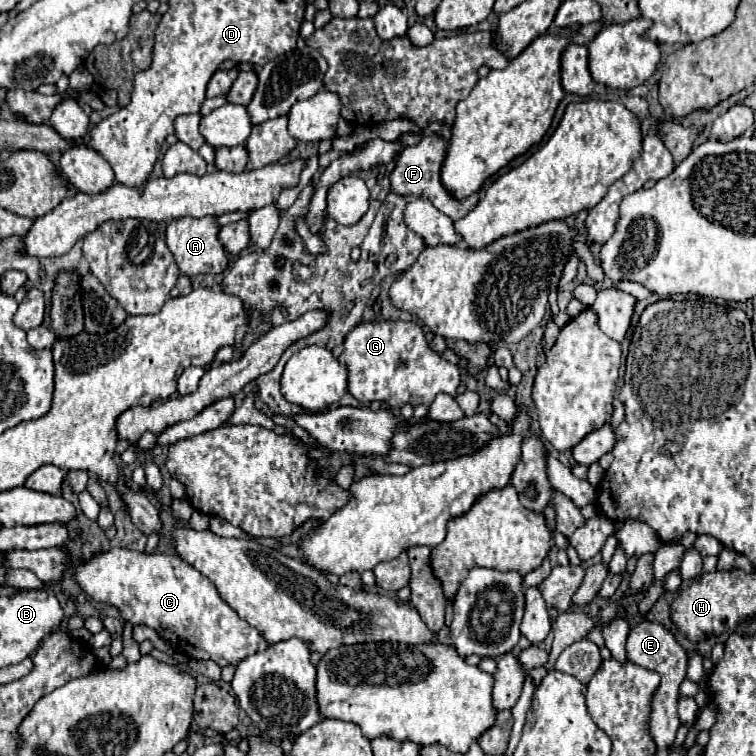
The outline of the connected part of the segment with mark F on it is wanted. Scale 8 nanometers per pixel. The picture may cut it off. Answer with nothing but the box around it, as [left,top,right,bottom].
[389,132,479,220]

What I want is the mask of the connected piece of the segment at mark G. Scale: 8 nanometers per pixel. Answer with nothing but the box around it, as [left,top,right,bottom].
[339,320,461,410]

